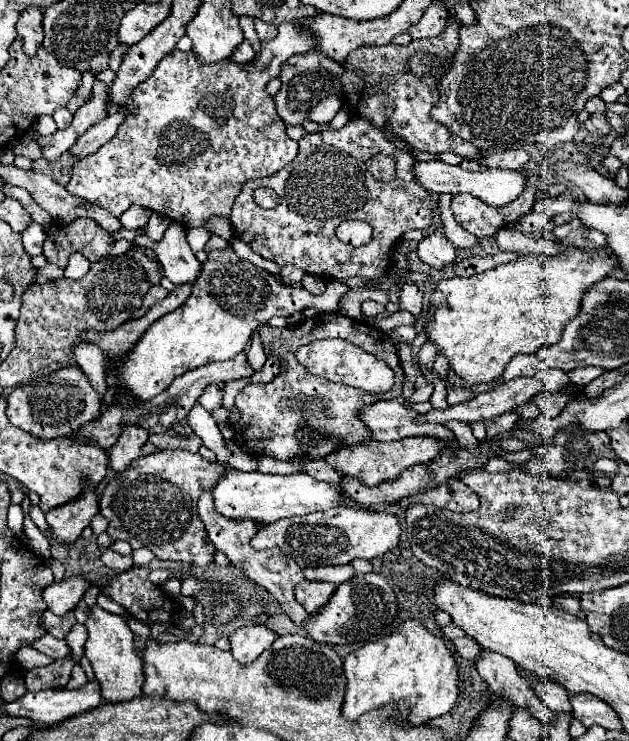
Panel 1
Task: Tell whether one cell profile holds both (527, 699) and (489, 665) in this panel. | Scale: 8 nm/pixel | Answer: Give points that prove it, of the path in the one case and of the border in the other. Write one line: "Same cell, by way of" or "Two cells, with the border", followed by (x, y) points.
Same cell, by way of (524, 690), (508, 675)

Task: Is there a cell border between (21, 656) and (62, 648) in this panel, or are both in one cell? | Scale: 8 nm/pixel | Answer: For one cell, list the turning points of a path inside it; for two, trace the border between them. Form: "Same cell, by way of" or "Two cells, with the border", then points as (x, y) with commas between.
Two cells, with the border (32, 646), (33, 648), (35, 648), (35, 650), (39, 650), (39, 652), (42, 652), (43, 654), (46, 654), (47, 656), (50, 656), (54, 659)

